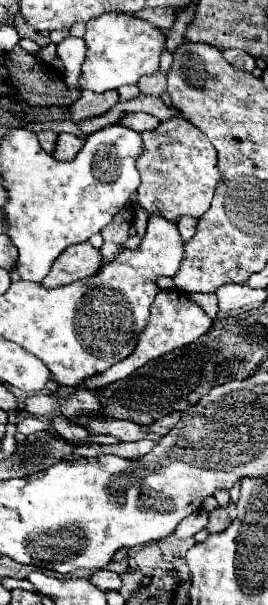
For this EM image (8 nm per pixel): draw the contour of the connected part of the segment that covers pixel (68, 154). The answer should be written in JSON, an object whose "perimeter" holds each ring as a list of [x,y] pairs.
{"perimeter":[[[61,133],[51,157],[55,157],[57,161],[71,161],[79,153],[81,147],[83,147],[83,139],[79,139],[77,135]]]}

